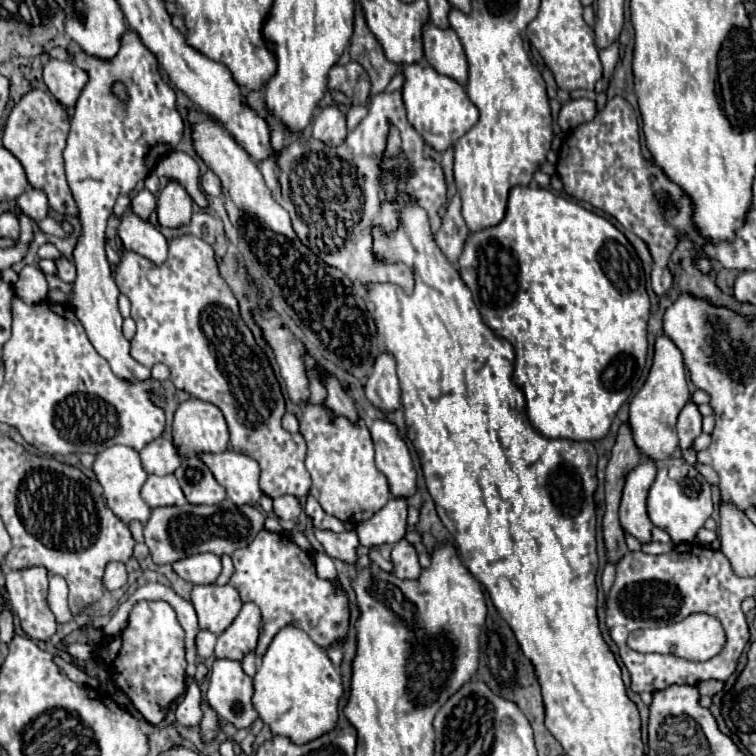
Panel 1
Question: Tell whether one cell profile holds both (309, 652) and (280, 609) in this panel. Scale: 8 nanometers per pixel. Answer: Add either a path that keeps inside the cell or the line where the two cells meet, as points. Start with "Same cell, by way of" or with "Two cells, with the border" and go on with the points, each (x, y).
Two cells, with the border (264, 656), (274, 636), (282, 628), (286, 628), (286, 626), (295, 626), (303, 630), (314, 641), (314, 644), (317, 644), (324, 652), (327, 652)

